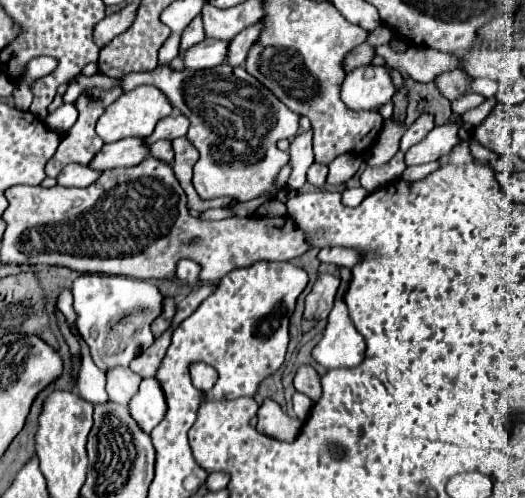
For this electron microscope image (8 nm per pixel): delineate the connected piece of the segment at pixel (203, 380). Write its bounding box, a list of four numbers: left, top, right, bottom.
[189,362,217,392]

